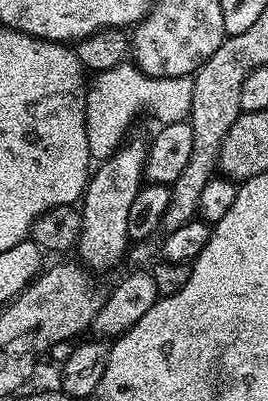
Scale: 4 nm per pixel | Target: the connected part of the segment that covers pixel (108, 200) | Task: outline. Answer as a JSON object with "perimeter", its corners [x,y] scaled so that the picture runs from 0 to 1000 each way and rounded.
{"perimeter":[[[489,352],[444,364],[396,401],[343,429],[302,494],[310,574],[287,613],[291,648],[347,676],[429,661],[481,613],[481,524],[537,459],[534,419],[549,404],[552,354]]]}

